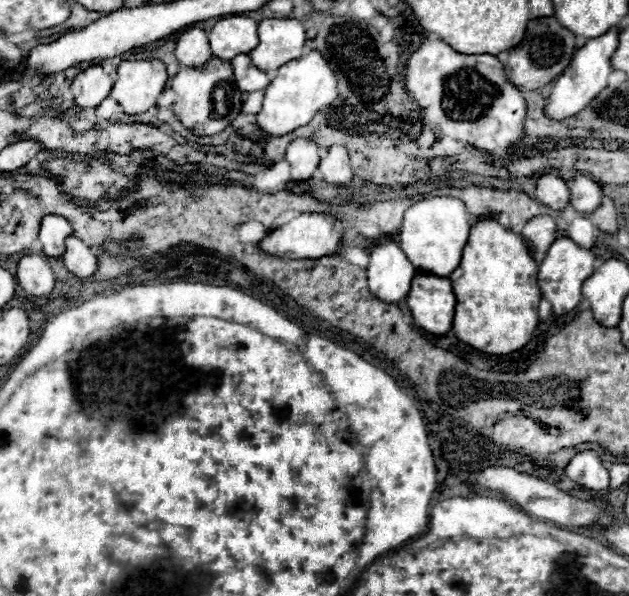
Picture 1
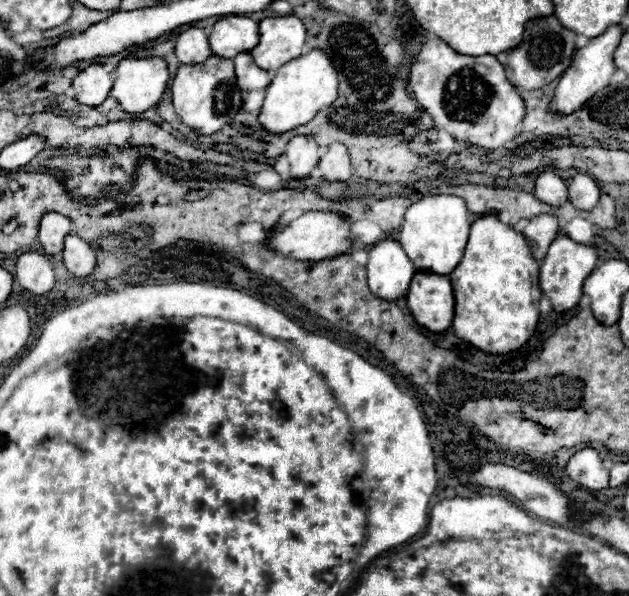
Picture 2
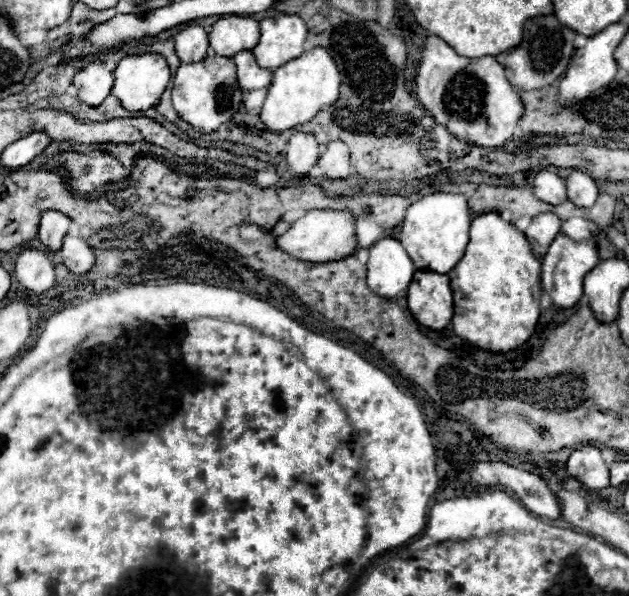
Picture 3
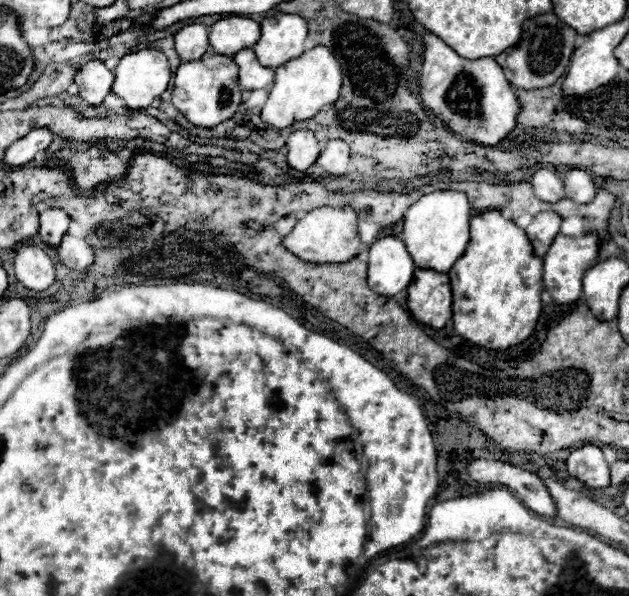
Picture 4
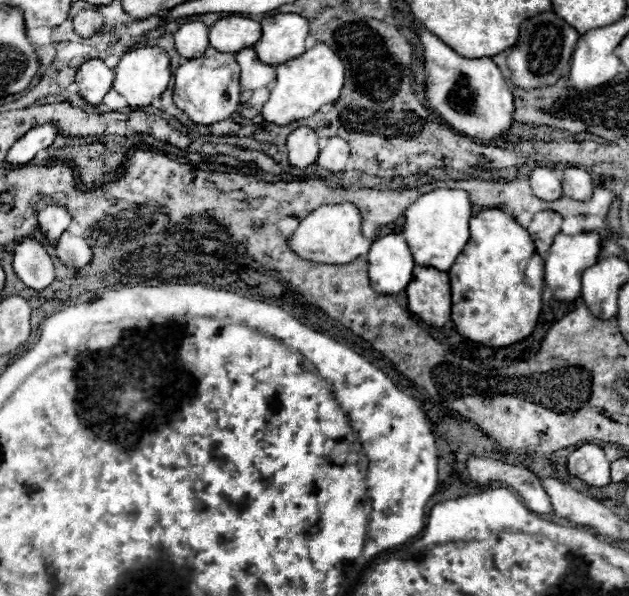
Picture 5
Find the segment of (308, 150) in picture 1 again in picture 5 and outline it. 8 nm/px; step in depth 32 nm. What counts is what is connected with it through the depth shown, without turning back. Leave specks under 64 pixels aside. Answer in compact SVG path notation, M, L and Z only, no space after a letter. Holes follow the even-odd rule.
M306 126L296 128L288 136L286 146L288 146L288 164L294 166L294 168L300 168L300 170L314 164L316 158L318 158L318 152L320 152L316 134Z

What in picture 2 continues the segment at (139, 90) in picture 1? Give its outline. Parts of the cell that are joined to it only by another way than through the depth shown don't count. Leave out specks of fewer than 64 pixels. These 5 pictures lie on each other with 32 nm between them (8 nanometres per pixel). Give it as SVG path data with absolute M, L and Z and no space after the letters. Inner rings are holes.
M162 58L120 60L110 96L120 102L124 112L138 114L156 106L170 80Z

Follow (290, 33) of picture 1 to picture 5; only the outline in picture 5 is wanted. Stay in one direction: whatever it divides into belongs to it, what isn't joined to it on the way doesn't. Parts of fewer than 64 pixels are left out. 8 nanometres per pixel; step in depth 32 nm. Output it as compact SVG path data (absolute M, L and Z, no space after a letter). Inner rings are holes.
M276 14L264 18L262 38L254 44L258 60L262 64L280 66L286 60L302 56L306 52L306 38L310 24L304 16L298 14Z

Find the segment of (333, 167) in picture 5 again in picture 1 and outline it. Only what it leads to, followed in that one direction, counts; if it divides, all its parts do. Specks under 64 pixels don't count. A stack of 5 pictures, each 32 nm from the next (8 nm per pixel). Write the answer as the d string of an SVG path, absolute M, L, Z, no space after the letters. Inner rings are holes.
M334 144L328 148L328 152L318 164L318 170L322 174L322 180L330 186L346 186L354 178L348 152L340 144Z

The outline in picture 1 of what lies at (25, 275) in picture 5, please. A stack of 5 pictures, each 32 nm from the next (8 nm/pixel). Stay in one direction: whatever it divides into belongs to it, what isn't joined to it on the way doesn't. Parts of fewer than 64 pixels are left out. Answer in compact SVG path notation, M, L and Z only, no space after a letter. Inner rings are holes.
M22 256L16 270L16 280L22 290L32 296L46 296L54 290L56 278L44 256Z

